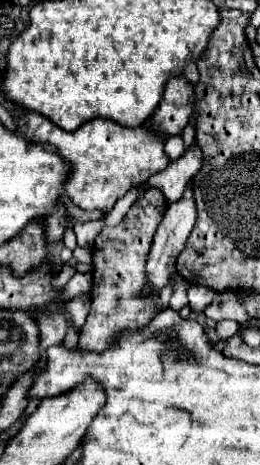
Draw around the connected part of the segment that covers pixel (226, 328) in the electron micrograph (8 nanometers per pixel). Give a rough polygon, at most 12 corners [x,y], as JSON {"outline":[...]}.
{"outline":[[221,320],[217,334],[221,340],[239,332],[239,322]]}

